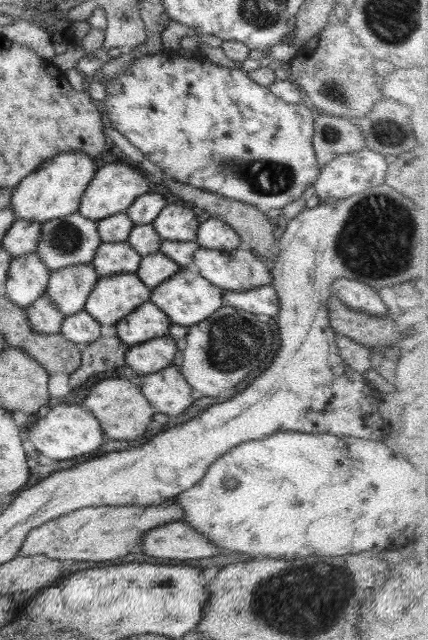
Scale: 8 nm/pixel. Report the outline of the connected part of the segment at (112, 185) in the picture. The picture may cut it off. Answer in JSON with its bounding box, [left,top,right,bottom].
[78,163,149,221]

